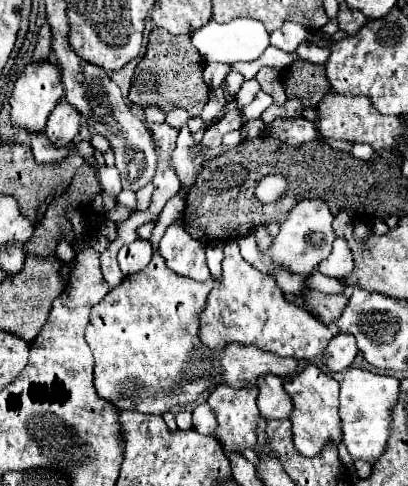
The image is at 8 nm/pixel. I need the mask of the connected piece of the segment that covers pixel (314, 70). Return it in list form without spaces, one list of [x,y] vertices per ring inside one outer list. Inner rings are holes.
[[[294,61],[288,71],[282,73],[282,83],[288,97],[298,97],[306,107],[316,107],[330,89],[324,65],[310,61]]]

